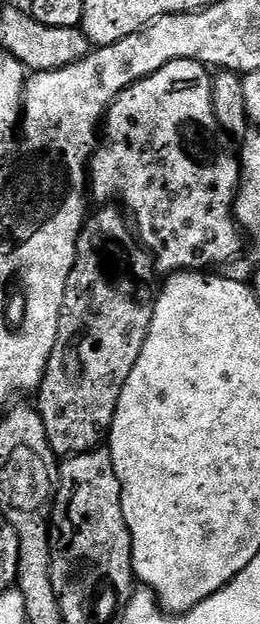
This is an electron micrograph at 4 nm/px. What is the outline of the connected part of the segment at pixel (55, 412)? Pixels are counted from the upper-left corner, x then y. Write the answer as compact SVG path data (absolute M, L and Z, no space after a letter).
M109 204L98 210L101 211L94 218L92 215L86 221L85 227L81 229L81 235L77 241L75 264L73 265L71 276L67 280L67 292L65 293L63 312L59 320L59 336L55 340L53 355L47 366L45 379L41 382L39 391L39 397L41 397L39 413L43 424L47 428L47 440L58 456L85 454L88 450L98 449L108 439L109 430L115 420L115 412L119 408L119 396L123 392L123 384L127 384L127 376L131 376L131 368L135 368L135 360L139 360L139 352L143 352L143 344L147 340L147 332L151 328L151 320L153 319L153 303L155 301L155 286L154 290L152 286L153 274L155 275L154 259L139 241L138 235L131 229L130 219L116 205Z

